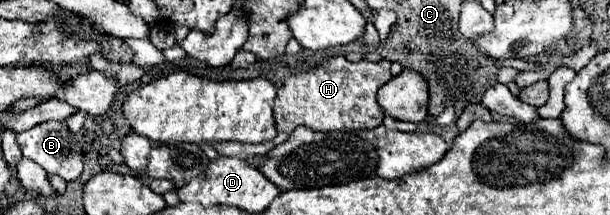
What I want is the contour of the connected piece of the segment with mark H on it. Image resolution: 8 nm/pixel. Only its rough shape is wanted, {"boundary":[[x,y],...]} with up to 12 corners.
{"boundary":[[331,57],[277,91],[277,137],[213,143],[265,155],[291,131],[359,131],[383,123],[377,91],[391,63]]}

